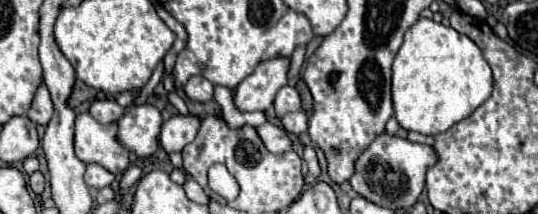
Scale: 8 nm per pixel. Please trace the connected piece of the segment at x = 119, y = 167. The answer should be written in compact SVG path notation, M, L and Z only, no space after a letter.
M88 112L76 116L76 136L74 136L76 156L84 164L100 164L116 178L124 174L130 160L128 150L118 140L116 124L100 124Z

